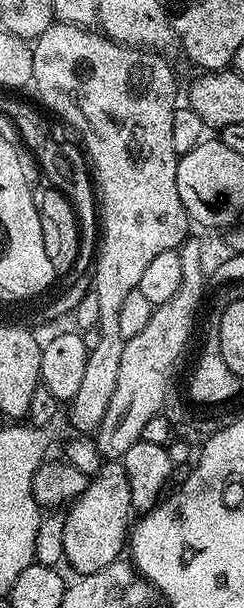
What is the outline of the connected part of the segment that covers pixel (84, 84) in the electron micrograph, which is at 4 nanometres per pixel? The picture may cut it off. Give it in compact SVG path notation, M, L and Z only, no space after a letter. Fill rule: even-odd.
M50 24L48 30L33 41L32 47L32 88L42 99L41 107L47 113L55 112L68 127L78 132L86 128L86 152L94 167L92 180L100 201L100 243L92 269L92 291L100 305L97 326L100 343L88 354L80 390L68 404L71 426L79 428L82 431L79 433L90 434L104 418L104 410L108 410L108 402L112 402L116 378L120 374L120 354L124 354L126 345L120 334L120 305L138 288L144 270L152 261L160 254L181 248L191 235L192 221L184 210L184 202L180 202L180 190L176 190L179 156L176 146L172 146L172 114L180 104L178 80L169 62L162 57L165 55L119 44L101 31L75 24Z

